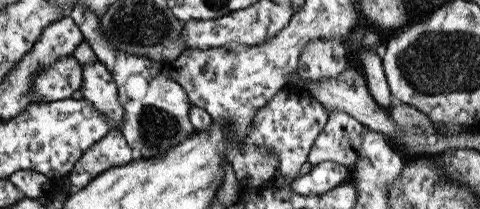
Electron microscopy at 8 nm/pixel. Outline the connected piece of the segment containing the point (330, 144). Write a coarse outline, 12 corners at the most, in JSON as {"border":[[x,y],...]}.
{"border":[[329,112],[307,162],[355,166],[369,128]]}

